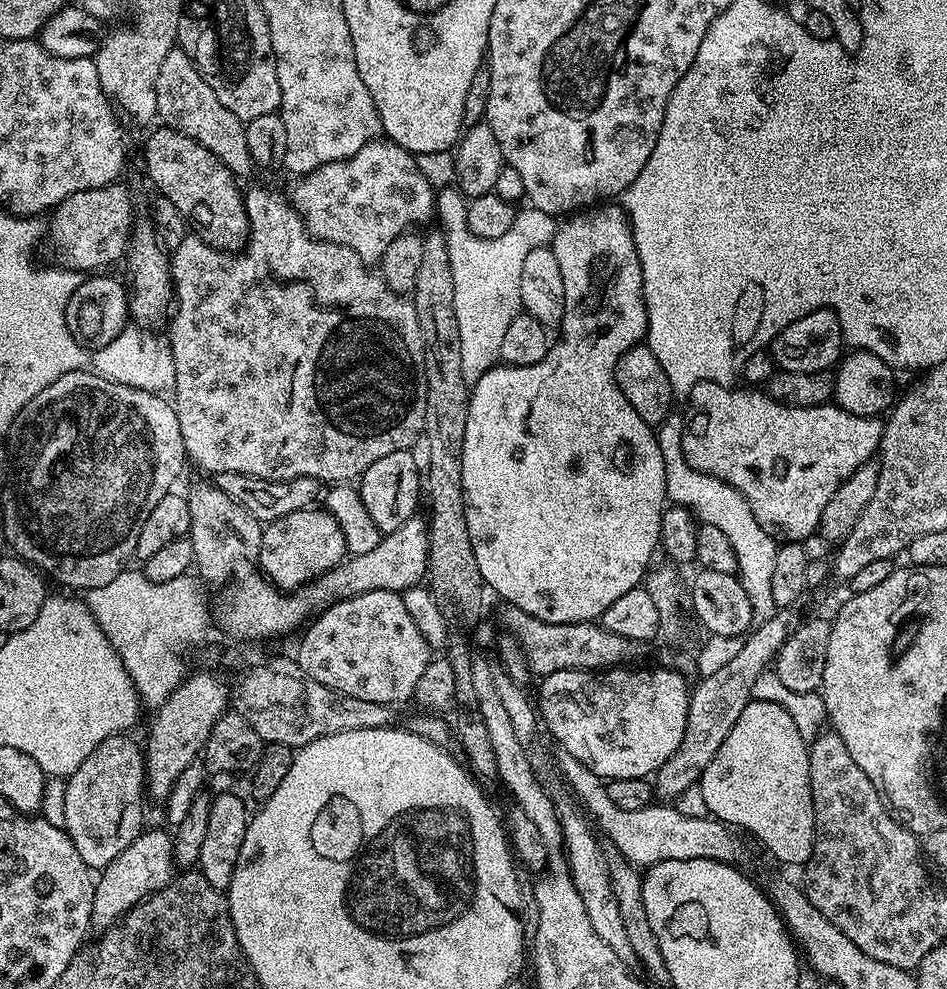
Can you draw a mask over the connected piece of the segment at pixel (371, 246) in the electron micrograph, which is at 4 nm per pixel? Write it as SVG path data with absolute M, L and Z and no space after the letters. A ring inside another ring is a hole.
M387 138L372 140L358 154L345 160L318 166L318 170L305 172L292 188L290 203L304 219L304 226L312 235L342 246L350 246L366 262L379 262L386 254L386 246L406 231L415 229L415 224L424 224L436 216L436 192L416 164L417 157L402 146Z

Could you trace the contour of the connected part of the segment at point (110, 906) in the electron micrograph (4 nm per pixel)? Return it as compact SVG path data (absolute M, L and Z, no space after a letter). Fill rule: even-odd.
M150 828L141 831L140 835L134 838L134 842L130 842L130 846L126 846L126 850L122 850L122 854L118 854L118 858L114 858L114 862L110 862L110 866L106 866L99 873L92 907L93 929L111 928L131 908L165 888L174 879L178 865L172 849L173 833L163 832L160 828Z

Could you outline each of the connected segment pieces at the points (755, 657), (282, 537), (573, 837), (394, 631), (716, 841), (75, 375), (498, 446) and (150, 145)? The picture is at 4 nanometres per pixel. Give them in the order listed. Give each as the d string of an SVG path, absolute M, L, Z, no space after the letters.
M795 607L782 608L770 619L759 621L755 625L756 629L753 627L743 637L742 650L738 650L738 655L728 665L722 666L722 670L714 674L697 679L688 697L686 734L682 734L678 750L674 750L671 758L654 773L654 792L661 801L676 802L684 790L700 783L706 766L714 762L714 754L718 754L722 742L726 742L726 734L734 730L734 722L738 722L742 710L746 710L746 706L753 700L754 682L758 682L760 675L769 671L790 634L794 634L798 626L796 611Z
M323 507L303 508L286 518L263 525L262 546L258 557L259 571L282 592L289 593L312 583L324 572L331 572L349 555L342 526Z
M567 791L564 792L555 793L554 799L556 813L560 815L560 829L564 835L562 852L568 861L568 873L574 882L574 890L578 890L578 898L582 898L582 906L586 906L586 915L594 926L594 934L598 934L598 938L602 938L602 942L606 942L606 946L610 946L610 950L618 954L623 964L635 965L636 955L626 935L618 911L618 902L614 899L614 886L610 884L610 866L606 862L605 845L596 841L597 833L589 817L582 811L581 805Z
M370 590L349 596L347 600L338 600L323 609L303 632L298 655L302 670L306 670L314 682L322 682L322 686L330 686L336 692L350 694L350 698L362 698L365 702L400 706L403 700L411 701L416 695L418 678L422 678L426 666L434 658L433 649L428 647L422 630L418 630L417 623L406 610L403 595L390 590Z
M560 750L555 753L558 770L564 774L573 795L579 800L583 811L595 822L599 831L608 838L607 843L616 848L628 859L628 863L640 870L647 870L653 864L667 860L717 860L723 864L735 865L736 860L748 856L748 848L740 838L737 829L723 824L709 815L690 817L679 811L676 806L664 802L653 802L642 810L622 810L610 799L607 783L595 776L574 754Z
M81 370L79 372L71 372L70 374L62 374L62 378L58 378L58 382L54 382L50 386L46 386L46 390L42 390L42 394L38 394L30 402L26 402L26 406L18 414L18 418L14 418L12 423L12 429L8 432L6 437L6 443L8 443L8 449L6 449L6 455L8 457L8 470L11 475L8 477L8 481L2 485L2 492L4 492L4 536L8 539L8 544L13 553L19 556L22 560L27 560L29 564L35 566L45 577L57 580L60 584L65 584L65 589L76 590L72 588L81 588L81 590L87 590L89 588L97 588L98 586L106 586L106 582L112 581L114 578L118 578L120 572L125 571L126 565L124 564L129 559L130 561L135 557L136 547L138 546L138 534L142 534L142 525L146 522L146 517L150 515L150 510L154 510L154 506L158 506L158 501L162 499L167 492L173 491L177 487L176 479L180 476L180 471L183 470L184 464L186 465L186 453L184 450L184 443L182 442L182 430L178 426L178 418L176 417L175 407L171 403L168 404L164 401L163 395L155 392L147 392L141 388L135 388L134 386L126 386L125 384L119 384L113 380L108 380L105 376L101 376L99 372L95 370Z
M604 202L599 206L593 206L587 210L581 211L579 214L572 214L567 217L557 227L554 238L550 245L554 250L554 258L558 258L558 266L562 270L562 286L566 286L566 294L564 295L564 316L560 319L558 325L558 333L560 337L555 337L551 347L548 349L544 363L535 364L534 366L514 366L513 364L504 364L491 368L486 374L482 374L482 378L478 378L478 382L471 385L470 395L468 397L468 413L466 414L466 442L462 442L462 490L464 491L464 509L466 510L466 526L470 530L470 546L474 546L474 562L478 562L478 570L480 577L484 580L485 585L489 589L492 588L505 601L505 605L522 610L526 614L530 614L534 618L538 618L547 624L577 624L578 622L596 622L599 621L600 615L610 607L618 598L622 598L622 594L626 594L626 590L634 590L641 587L642 581L650 571L650 565L653 563L652 555L658 552L660 548L660 531L662 530L662 513L666 507L668 495L666 494L666 466L662 462L662 450L660 444L656 440L656 432L653 425L642 422L641 416L634 411L634 406L630 406L630 402L626 402L626 394L622 394L622 390L616 385L616 363L618 358L626 350L630 350L634 345L641 343L642 334L648 330L648 315L646 314L646 306L644 305L644 291L642 290L642 266L638 258L638 250L634 246L634 238L632 237L632 225L628 222L628 214L623 207L616 202Z
M167 126L148 136L144 144L144 168L152 179L159 195L170 198L174 206L183 212L195 235L212 248L237 253L247 245L250 225L244 192L239 188L237 177L206 146L194 142L186 134Z

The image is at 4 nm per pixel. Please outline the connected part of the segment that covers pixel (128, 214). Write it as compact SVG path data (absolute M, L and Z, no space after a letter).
M117 182L114 184L107 184L101 188L95 188L94 190L82 190L78 194L70 194L70 198L66 198L61 204L57 204L54 211L51 213L52 225L49 223L46 228L46 240L52 243L54 251L60 255L59 263L66 268L75 268L77 272L81 274L92 274L97 270L108 270L115 260L123 261L128 251L128 239L132 237L132 230L134 227L134 219L132 220L132 196L123 188L123 183Z

